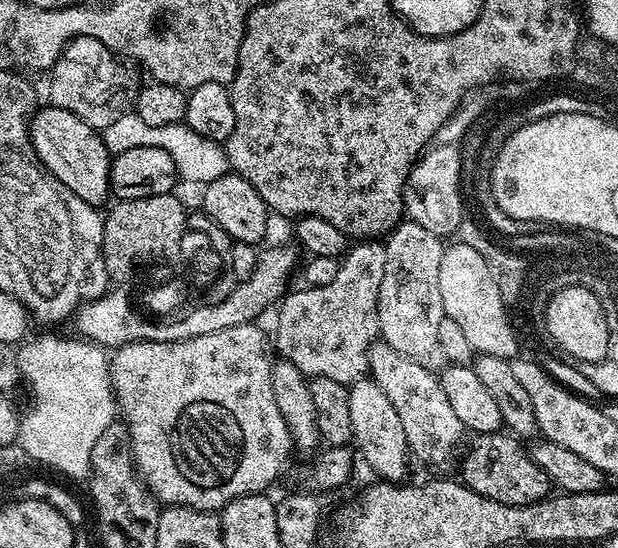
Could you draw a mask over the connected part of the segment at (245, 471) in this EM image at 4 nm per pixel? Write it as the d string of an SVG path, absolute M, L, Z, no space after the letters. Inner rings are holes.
M250 323L237 326L225 326L223 330L185 338L183 341L133 341L120 345L110 354L111 388L115 391L118 412L122 424L127 427L131 437L131 454L135 457L135 468L139 470L143 484L155 494L164 506L188 505L191 509L219 511L235 497L244 497L247 493L266 490L270 481L279 477L279 472L287 465L287 456L293 452L291 432L283 418L281 408L277 405L272 381L273 358L267 354L269 337L258 329L258 324Z

